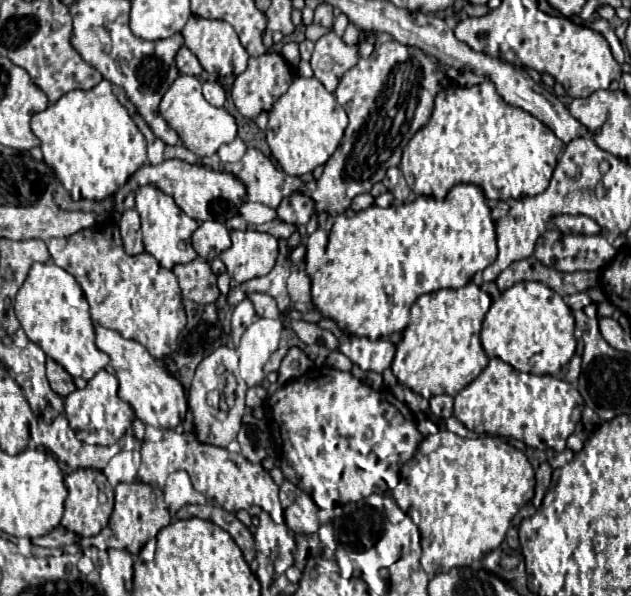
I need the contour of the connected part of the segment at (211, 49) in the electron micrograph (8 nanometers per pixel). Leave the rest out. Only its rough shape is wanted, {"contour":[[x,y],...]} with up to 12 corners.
{"contour":[[190,16],[184,44],[210,74],[246,70],[248,52],[224,20]]}

